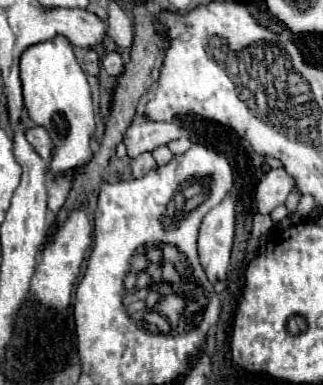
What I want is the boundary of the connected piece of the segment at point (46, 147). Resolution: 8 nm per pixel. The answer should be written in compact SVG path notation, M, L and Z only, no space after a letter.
M28 127L28 129L26 129L26 139L28 139L28 143L34 147L34 151L36 151L44 161L50 159L52 145L50 145L50 135L46 133L46 129L42 129L42 127Z

